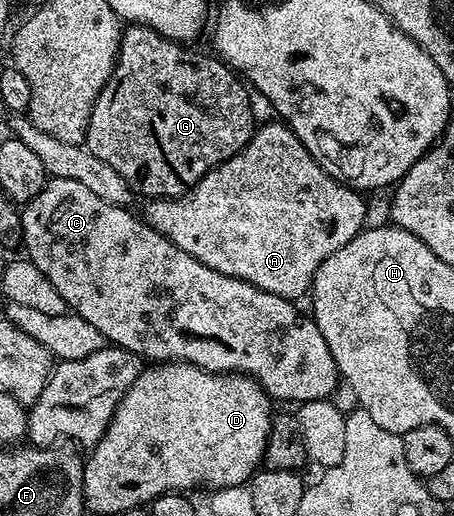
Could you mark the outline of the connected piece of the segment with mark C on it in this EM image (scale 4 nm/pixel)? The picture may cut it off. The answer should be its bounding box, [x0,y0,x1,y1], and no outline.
[20,176,339,402]

